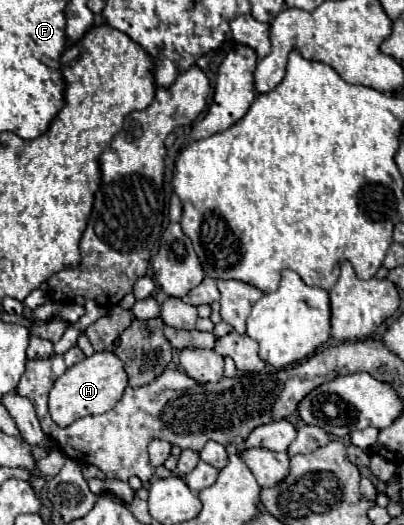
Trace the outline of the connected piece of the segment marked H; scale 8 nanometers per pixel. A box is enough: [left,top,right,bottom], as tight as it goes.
[49,351,127,427]

